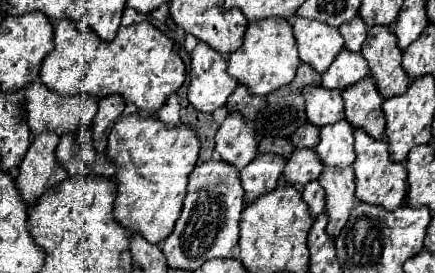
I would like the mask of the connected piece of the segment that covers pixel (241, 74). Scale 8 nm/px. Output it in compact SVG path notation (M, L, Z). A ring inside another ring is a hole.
M267 17L249 23L243 45L229 55L227 71L243 85L247 85L253 95L269 95L277 87L283 87L293 81L293 75L299 67L297 59L297 41L293 39L293 27L287 19Z

